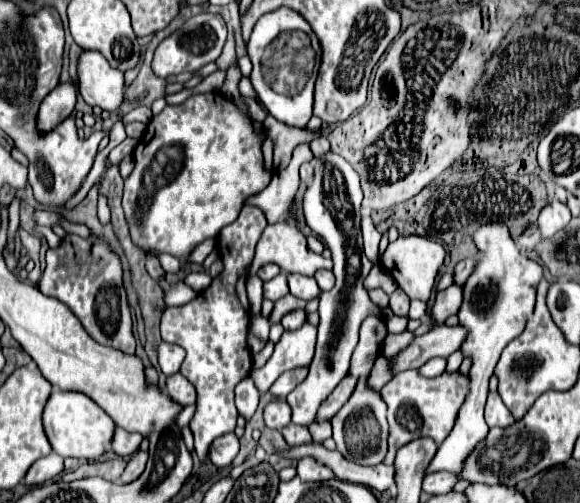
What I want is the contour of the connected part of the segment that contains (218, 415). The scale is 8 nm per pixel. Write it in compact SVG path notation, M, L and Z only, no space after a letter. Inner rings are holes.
M245 205L237 221L227 225L217 241L225 263L223 273L215 277L213 283L187 305L167 307L161 319L163 341L177 343L187 351L181 373L197 389L197 413L189 427L195 437L195 453L199 461L207 459L209 447L217 437L235 429L239 417L233 401L233 389L251 371L251 351L245 341L249 327L249 301L245 291L245 279L249 275L249 265L255 255L257 241L265 227L267 221L263 211L259 207Z

